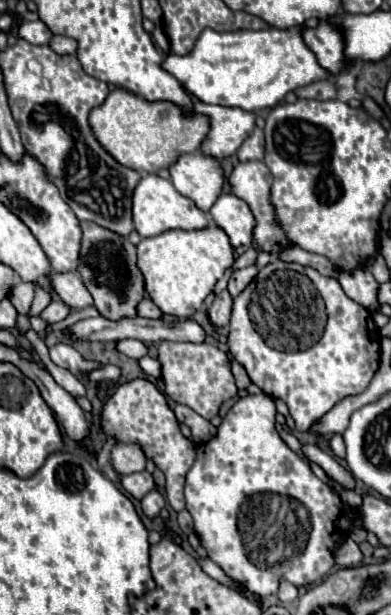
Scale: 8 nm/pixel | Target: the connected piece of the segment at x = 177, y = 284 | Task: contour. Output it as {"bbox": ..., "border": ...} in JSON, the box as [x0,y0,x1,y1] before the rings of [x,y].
{"bbox":[138,225,234,317],"border":[[[216,225],[194,231],[170,229],[138,243],[138,267],[144,275],[146,291],[164,315],[190,317],[194,311],[198,311],[204,299],[212,293],[216,281],[228,267],[232,267],[232,263],[234,249],[230,239]]]}

